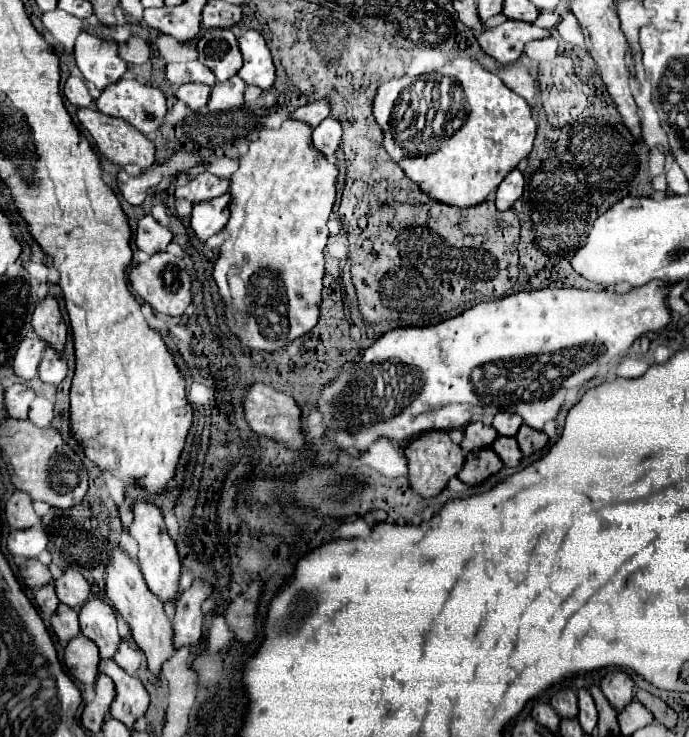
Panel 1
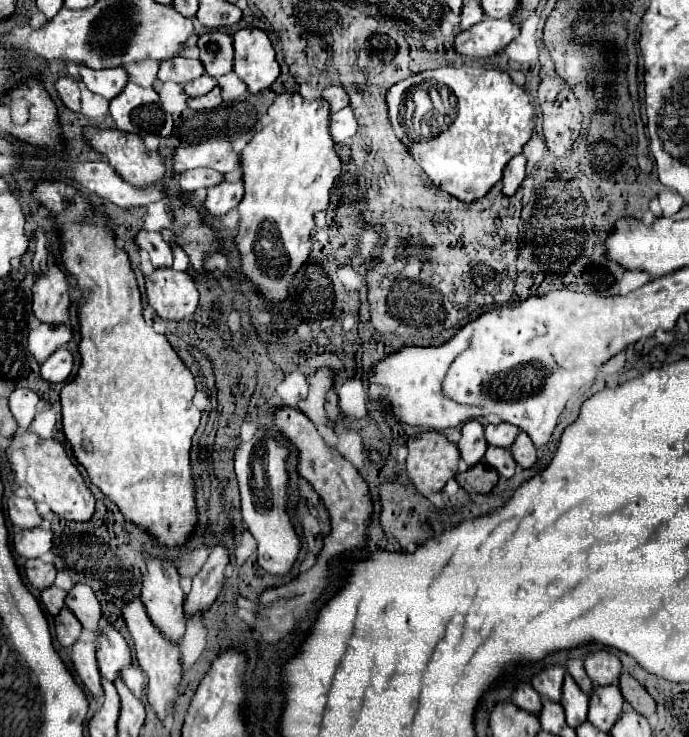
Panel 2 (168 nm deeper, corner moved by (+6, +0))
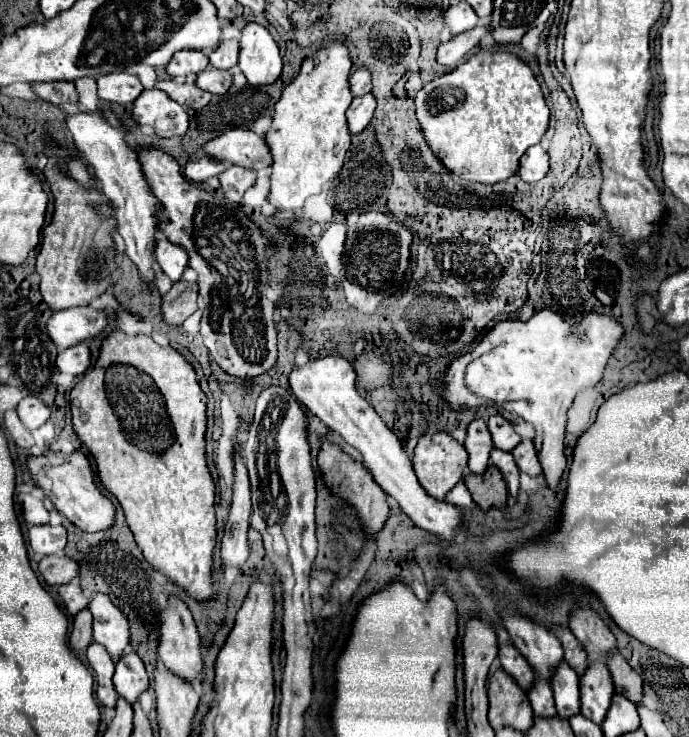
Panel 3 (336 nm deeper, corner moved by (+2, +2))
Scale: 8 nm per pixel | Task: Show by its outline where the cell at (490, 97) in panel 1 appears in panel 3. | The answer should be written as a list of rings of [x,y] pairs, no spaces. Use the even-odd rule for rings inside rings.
[[[477,52],[453,72],[443,74],[443,78],[437,80],[437,86],[429,84],[421,88],[415,96],[415,108],[431,152],[463,180],[497,184],[513,176],[519,168],[517,174],[523,182],[537,182],[549,170],[545,150],[533,146],[539,144],[547,130],[549,108],[531,68],[515,54]],[[435,94],[441,94],[455,108],[437,112],[429,110],[431,104],[427,100],[435,98]]]

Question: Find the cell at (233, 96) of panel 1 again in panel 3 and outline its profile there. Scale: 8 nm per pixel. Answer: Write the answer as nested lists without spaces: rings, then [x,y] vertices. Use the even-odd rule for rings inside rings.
[[[159,80],[157,88],[167,92],[167,96],[171,100],[179,102],[181,106],[193,108],[193,110],[201,110],[203,106],[207,106],[211,102],[211,96],[213,96],[209,92],[203,92],[195,84],[175,84],[173,80]]]

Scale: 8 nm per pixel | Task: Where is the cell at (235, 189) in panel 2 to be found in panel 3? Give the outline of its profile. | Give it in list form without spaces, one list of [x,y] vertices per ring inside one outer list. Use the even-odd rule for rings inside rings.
[[[231,166],[219,176],[223,196],[233,204],[239,204],[243,200],[243,194],[255,184],[255,180],[257,180],[255,170],[245,170],[239,166]]]

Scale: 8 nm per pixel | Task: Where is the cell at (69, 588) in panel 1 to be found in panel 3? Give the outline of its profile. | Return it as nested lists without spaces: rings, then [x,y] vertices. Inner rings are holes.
[[[95,594],[89,602],[93,614],[93,640],[103,644],[113,660],[129,648],[129,624],[105,594]]]

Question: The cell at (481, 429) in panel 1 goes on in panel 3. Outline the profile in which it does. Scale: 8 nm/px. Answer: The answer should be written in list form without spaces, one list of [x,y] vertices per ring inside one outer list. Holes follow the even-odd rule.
[[[473,420],[467,428],[467,440],[465,440],[465,450],[469,452],[469,470],[473,474],[485,472],[489,464],[491,448],[493,442],[485,420]]]

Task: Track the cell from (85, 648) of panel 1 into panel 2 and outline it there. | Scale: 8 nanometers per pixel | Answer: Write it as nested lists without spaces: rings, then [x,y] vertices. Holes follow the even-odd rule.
[[[79,640],[79,642],[73,644],[71,660],[73,660],[75,672],[81,678],[81,682],[85,684],[85,688],[93,696],[101,696],[103,686],[101,686],[101,674],[99,674],[95,652],[97,652],[97,646],[93,642],[81,642]]]

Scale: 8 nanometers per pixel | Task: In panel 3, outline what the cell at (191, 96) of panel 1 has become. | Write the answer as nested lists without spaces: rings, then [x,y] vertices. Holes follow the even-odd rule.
[[[207,70],[197,76],[197,86],[211,94],[225,94],[231,86],[231,72],[221,70]]]

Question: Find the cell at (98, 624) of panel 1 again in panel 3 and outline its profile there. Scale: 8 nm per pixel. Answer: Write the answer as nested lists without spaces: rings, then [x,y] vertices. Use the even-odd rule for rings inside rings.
[[[135,652],[121,654],[121,660],[115,662],[113,684],[119,696],[123,696],[129,704],[133,704],[137,696],[149,688],[149,676],[141,658]]]

